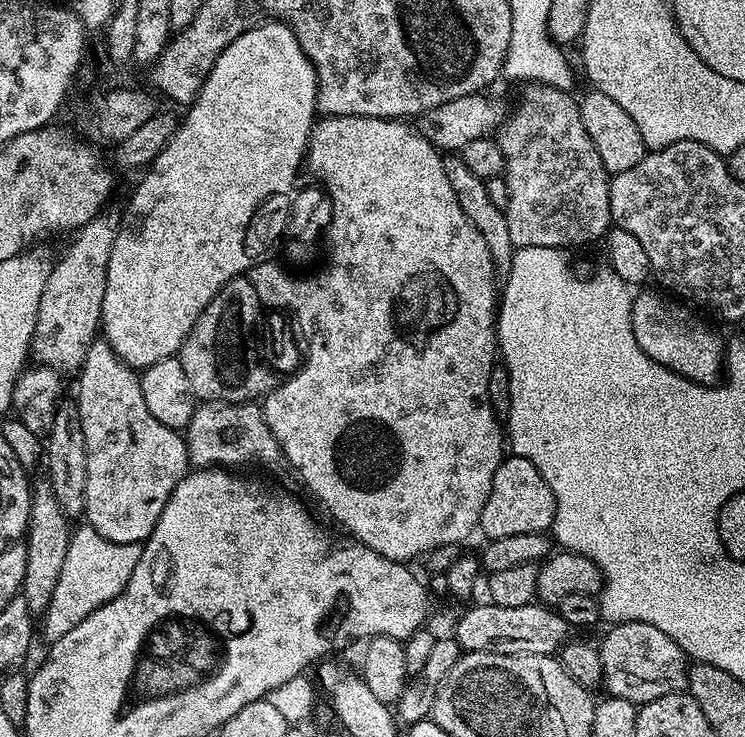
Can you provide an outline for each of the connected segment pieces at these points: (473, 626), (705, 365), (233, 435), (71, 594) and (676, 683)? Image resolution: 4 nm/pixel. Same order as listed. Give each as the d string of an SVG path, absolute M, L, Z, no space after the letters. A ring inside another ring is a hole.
M483 602L464 612L456 624L454 639L464 652L493 652L494 654L534 654L550 656L559 653L570 636L566 621L551 607L539 602L526 606L498 606Z
M653 288L654 290L641 289L632 299L631 326L634 328L634 338L640 349L645 350L650 358L667 369L674 370L679 376L693 381L695 384L717 383L723 375L726 366L726 344L719 334L702 319L701 315L675 297Z
M204 402L197 407L186 429L188 459L196 468L221 467L240 470L243 464L272 464L281 459L282 453L270 426L266 426L261 405L218 404Z
M87 522L81 523L81 528L72 532L72 541L66 550L66 562L62 562L58 586L54 586L50 606L46 606L42 614L45 641L51 642L62 638L62 634L70 634L70 630L74 630L82 618L94 614L98 606L118 598L126 582L130 582L130 574L134 574L138 558L142 558L141 545L110 542Z
M622 622L611 625L607 629L604 641L599 641L598 647L602 658L602 688L609 697L625 699L637 706L654 702L654 698L662 698L671 692L684 692L688 686L688 669L690 667L689 657L684 655L684 651L662 630L650 626L650 622Z

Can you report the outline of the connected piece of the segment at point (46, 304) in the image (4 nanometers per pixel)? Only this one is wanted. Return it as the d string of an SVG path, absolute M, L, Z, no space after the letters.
M105 210L86 222L71 237L72 245L64 257L53 263L46 278L46 286L38 304L37 322L32 335L31 359L47 366L57 374L79 373L80 363L86 358L92 341L101 331L102 298L106 298L106 274L110 266L110 250L120 232L121 213Z

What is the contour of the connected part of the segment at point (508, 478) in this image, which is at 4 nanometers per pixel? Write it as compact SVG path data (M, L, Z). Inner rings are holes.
M508 454L498 470L494 470L494 482L490 482L490 498L486 498L486 506L482 506L478 532L484 535L485 541L511 538L514 534L547 533L552 527L555 513L554 494L550 486L546 486L546 478L538 474L534 462L526 462L526 458Z

